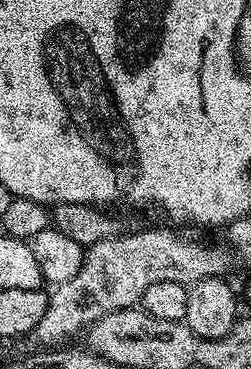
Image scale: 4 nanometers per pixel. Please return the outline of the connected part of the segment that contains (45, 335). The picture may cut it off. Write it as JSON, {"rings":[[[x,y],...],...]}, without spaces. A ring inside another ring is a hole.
{"rings":[[[152,227],[149,231],[136,231],[133,235],[117,233],[87,248],[84,252],[82,269],[78,269],[78,273],[74,273],[70,281],[59,284],[48,296],[48,308],[34,332],[34,339],[40,342],[39,346],[44,349],[55,348],[63,344],[60,343],[63,339],[78,334],[80,330],[81,334],[92,324],[97,323],[103,315],[108,315],[111,311],[124,311],[127,307],[136,307],[142,293],[146,293],[146,289],[154,285],[154,281],[174,281],[191,285],[197,283],[199,279],[210,279],[224,273],[228,267],[228,259],[218,248],[207,247],[196,239],[187,239],[186,236],[171,231],[176,229],[168,227]]]}

